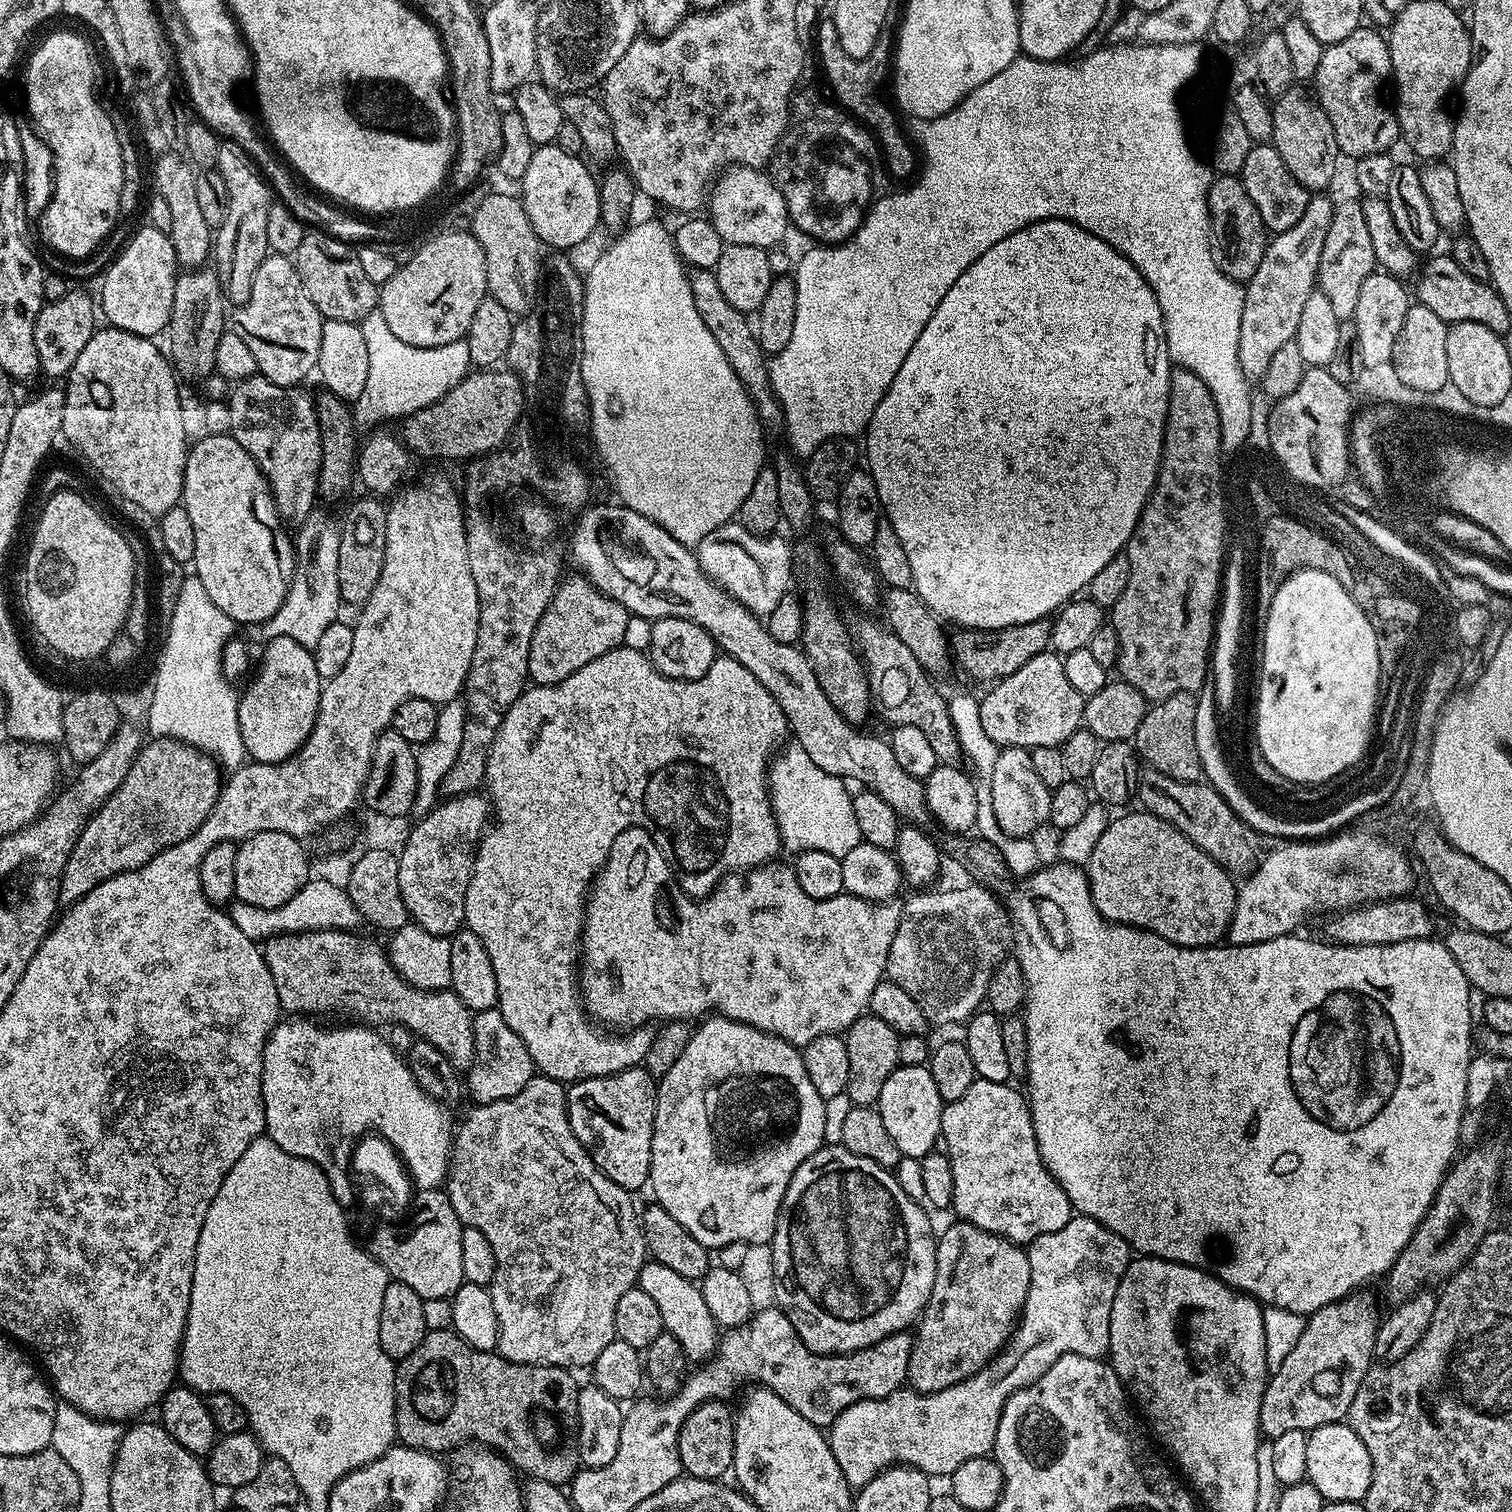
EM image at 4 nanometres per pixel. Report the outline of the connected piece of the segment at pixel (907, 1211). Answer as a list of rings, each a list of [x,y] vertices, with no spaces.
[[[825,1146],[819,1148],[813,1156],[806,1158],[806,1162],[802,1162],[802,1166],[798,1166],[798,1170],[794,1170],[794,1178],[790,1178],[790,1186],[786,1190],[784,1195],[784,1201],[780,1207],[780,1213],[778,1214],[778,1222],[776,1223],[776,1229],[772,1235],[770,1241],[770,1249],[772,1248],[772,1276],[776,1279],[776,1300],[775,1303],[781,1308],[782,1311],[790,1318],[790,1322],[794,1326],[794,1330],[798,1334],[798,1338],[802,1338],[802,1342],[807,1346],[811,1352],[817,1352],[819,1356],[842,1356],[850,1352],[857,1352],[863,1348],[869,1348],[874,1346],[878,1342],[882,1342],[882,1338],[886,1338],[890,1334],[895,1332],[903,1332],[911,1329],[913,1325],[917,1323],[918,1317],[921,1312],[924,1311],[924,1307],[928,1304],[928,1299],[932,1293],[932,1287],[934,1286],[934,1270],[936,1269],[936,1241],[937,1237],[932,1236],[932,1224],[928,1221],[928,1216],[923,1212],[921,1201],[910,1198],[910,1194],[902,1191],[902,1186],[898,1186],[895,1175],[889,1169],[878,1166],[878,1162],[870,1162],[870,1158],[862,1158],[858,1154],[854,1154],[850,1150],[846,1150],[842,1146]]]

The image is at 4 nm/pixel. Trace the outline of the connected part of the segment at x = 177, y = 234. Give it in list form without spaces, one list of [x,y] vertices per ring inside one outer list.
[[[183,155],[180,156],[157,158],[156,169],[152,172],[156,179],[155,191],[166,198],[166,207],[170,209],[170,230],[167,234],[174,246],[177,265],[184,270],[203,269],[214,252],[214,229],[206,226],[206,218],[198,207],[193,165]]]

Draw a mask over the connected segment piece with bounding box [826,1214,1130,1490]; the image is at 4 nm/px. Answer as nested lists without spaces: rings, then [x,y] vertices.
[[[1076,1214],[1070,1222],[1066,1222],[1066,1226],[1062,1226],[1062,1230],[1042,1234],[1033,1240],[1026,1251],[1030,1258],[1030,1294],[1026,1294],[1024,1309],[1020,1311],[1020,1318],[1006,1343],[984,1367],[954,1386],[946,1386],[946,1390],[915,1392],[912,1387],[905,1386],[886,1398],[854,1402],[854,1406],[846,1406],[842,1414],[838,1414],[826,1435],[849,1488],[858,1490],[885,1468],[893,1466],[917,1468],[929,1478],[951,1477],[962,1462],[991,1453],[998,1434],[998,1418],[1002,1416],[1010,1394],[1042,1378],[1042,1374],[1046,1374],[1046,1370],[1050,1370],[1050,1366],[1066,1354],[1082,1354],[1095,1360],[1108,1356],[1110,1310],[1114,1306],[1114,1294],[1118,1294],[1118,1282],[1122,1282],[1122,1274],[1130,1263],[1130,1249],[1126,1241],[1106,1230],[1106,1226],[1094,1218]]]

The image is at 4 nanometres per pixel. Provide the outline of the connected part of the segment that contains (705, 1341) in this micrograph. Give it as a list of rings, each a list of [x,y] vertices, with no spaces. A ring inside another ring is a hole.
[[[646,1262],[640,1270],[638,1287],[646,1290],[650,1298],[654,1298],[658,1306],[658,1314],[662,1314],[664,1331],[678,1341],[689,1361],[702,1362],[708,1358],[709,1354],[716,1351],[718,1325],[711,1316],[709,1307],[706,1306],[699,1283],[682,1278],[682,1274],[670,1270],[670,1266]]]

